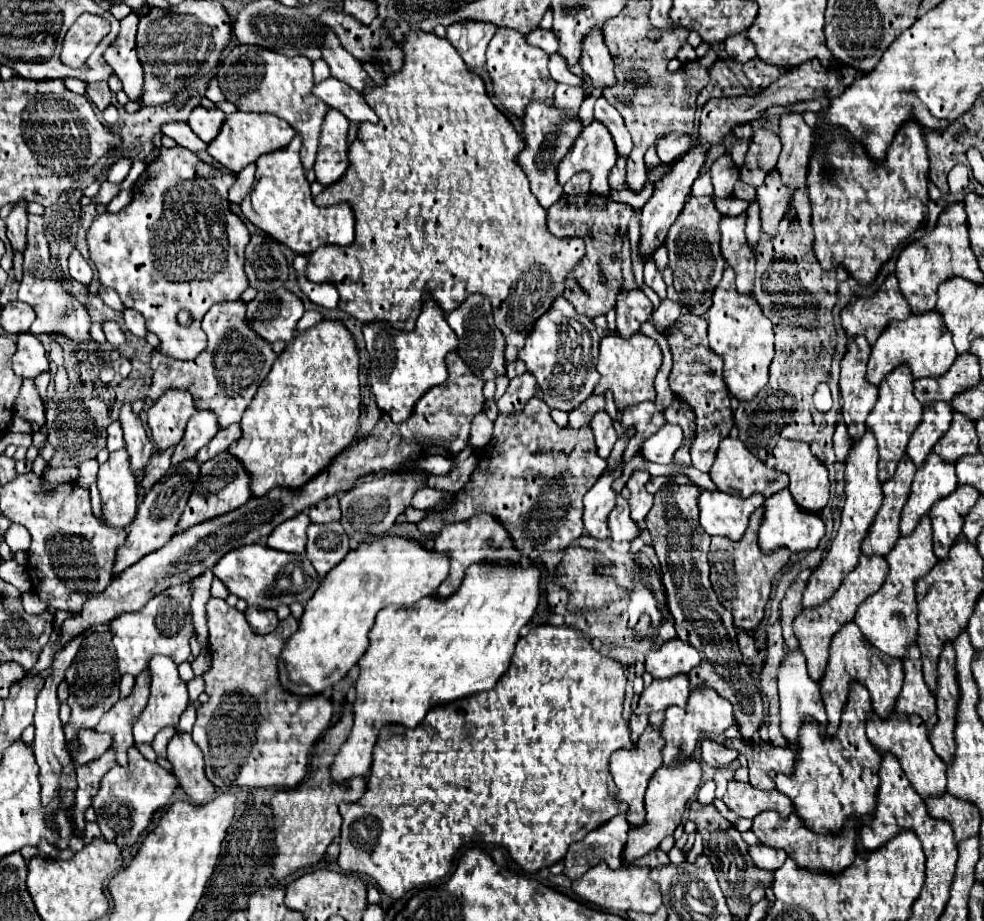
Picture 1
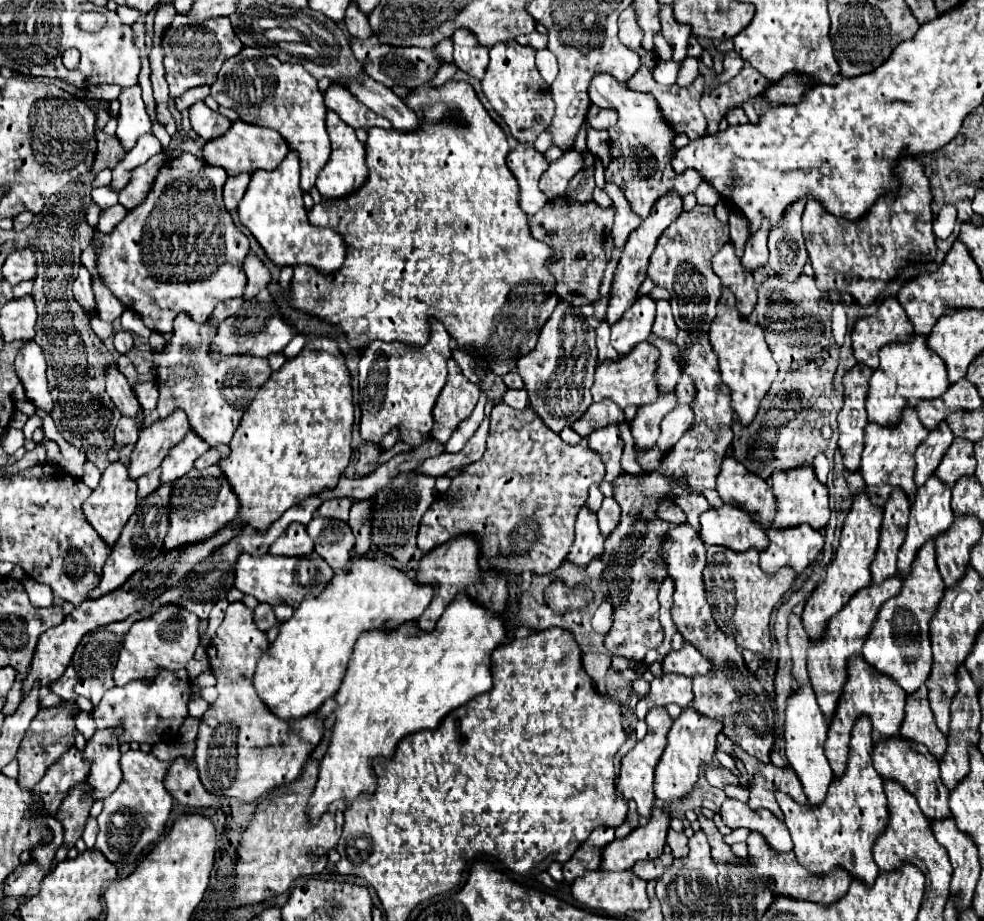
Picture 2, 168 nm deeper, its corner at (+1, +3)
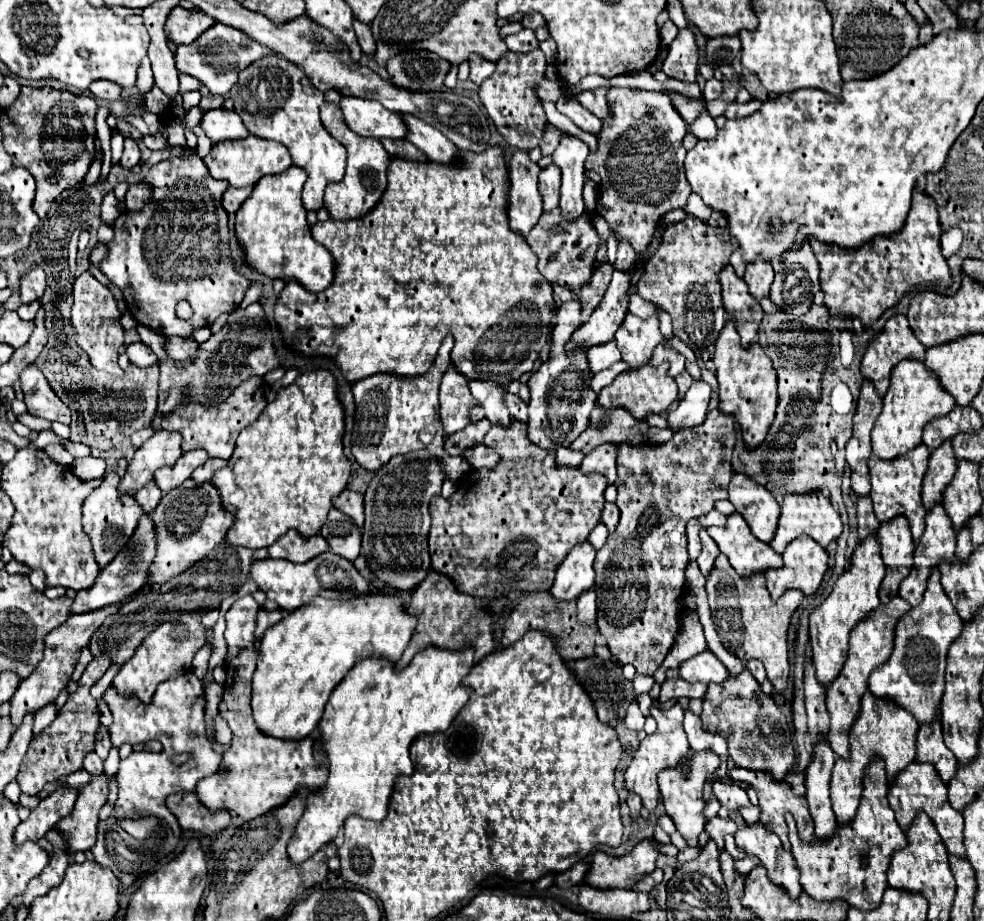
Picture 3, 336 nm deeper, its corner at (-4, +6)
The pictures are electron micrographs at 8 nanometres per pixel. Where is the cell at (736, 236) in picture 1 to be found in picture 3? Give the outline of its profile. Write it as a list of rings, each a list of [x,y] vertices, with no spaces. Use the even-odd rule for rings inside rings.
[[[730,264],[720,270],[720,284],[722,284],[722,302],[728,310],[730,318],[736,320],[738,334],[742,338],[742,344],[750,344],[756,340],[758,324],[764,316],[758,298],[754,298],[748,292],[746,282],[734,272]]]

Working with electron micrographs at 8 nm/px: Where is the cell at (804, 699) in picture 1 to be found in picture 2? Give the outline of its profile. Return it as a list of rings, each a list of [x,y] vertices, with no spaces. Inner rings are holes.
[[[801,687],[797,693],[793,693],[787,701],[787,717],[785,717],[785,755],[789,759],[789,765],[795,769],[803,791],[807,795],[807,803],[811,807],[817,807],[823,803],[829,783],[833,781],[833,773],[829,767],[827,757],[823,755],[823,743],[827,739],[827,721],[823,719],[823,713],[819,711],[815,693],[811,687]]]

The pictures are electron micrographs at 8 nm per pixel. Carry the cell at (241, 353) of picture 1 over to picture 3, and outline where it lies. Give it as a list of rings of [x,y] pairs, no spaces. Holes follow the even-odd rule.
[[[254,376],[252,380],[244,380],[240,388],[232,390],[232,396],[228,400],[206,408],[204,404],[192,400],[190,392],[184,394],[184,402],[180,402],[168,416],[162,418],[162,428],[164,430],[176,430],[182,434],[182,450],[194,450],[194,448],[204,448],[210,456],[214,458],[230,458],[234,452],[234,442],[240,434],[242,428],[250,426],[260,412],[266,406],[266,384],[264,378]]]

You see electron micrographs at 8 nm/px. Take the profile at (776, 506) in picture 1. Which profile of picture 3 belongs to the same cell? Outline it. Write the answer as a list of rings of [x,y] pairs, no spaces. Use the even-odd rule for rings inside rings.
[[[798,536],[788,544],[782,554],[784,564],[764,572],[766,586],[776,600],[788,588],[798,588],[804,594],[814,594],[828,568],[828,552],[810,540],[810,536]]]

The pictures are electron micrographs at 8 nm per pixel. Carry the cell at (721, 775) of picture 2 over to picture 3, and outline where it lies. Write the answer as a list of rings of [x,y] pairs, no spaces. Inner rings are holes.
[[[714,780],[712,788],[714,788],[714,796],[722,804],[726,804],[728,810],[732,810],[732,812],[736,812],[740,806],[748,806],[750,804],[746,790],[740,788],[738,784],[726,784],[722,780]]]

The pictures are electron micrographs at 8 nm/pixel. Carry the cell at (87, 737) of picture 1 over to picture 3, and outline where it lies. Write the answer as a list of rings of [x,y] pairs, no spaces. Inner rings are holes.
[[[58,786],[54,792],[42,798],[38,806],[32,808],[28,820],[18,824],[14,832],[16,842],[40,840],[54,824],[58,824],[58,820],[62,820],[68,812],[72,812],[76,796],[78,796],[78,790],[70,786]]]

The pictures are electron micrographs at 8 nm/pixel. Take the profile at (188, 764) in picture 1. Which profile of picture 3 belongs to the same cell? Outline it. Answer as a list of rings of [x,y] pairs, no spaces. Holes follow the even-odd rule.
[[[176,792],[168,796],[166,806],[178,818],[180,826],[186,830],[198,830],[202,834],[216,834],[230,824],[230,814],[220,810],[212,812],[200,804],[196,792]]]

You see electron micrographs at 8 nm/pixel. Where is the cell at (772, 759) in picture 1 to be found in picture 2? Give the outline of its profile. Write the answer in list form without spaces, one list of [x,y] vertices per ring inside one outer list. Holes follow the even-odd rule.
[[[743,751],[737,753],[737,757],[745,763],[745,771],[749,773],[749,779],[751,779],[751,787],[749,787],[749,807],[751,809],[755,811],[767,809],[775,813],[775,817],[781,819],[783,813],[779,811],[779,805],[775,801],[775,791],[783,791],[791,795],[791,799],[795,799],[799,805],[807,803],[803,795],[803,787],[797,775],[789,767],[779,769],[771,763],[765,765],[751,755],[743,755]]]

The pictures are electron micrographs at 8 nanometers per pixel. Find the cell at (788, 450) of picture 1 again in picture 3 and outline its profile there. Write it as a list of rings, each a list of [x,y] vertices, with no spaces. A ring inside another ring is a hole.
[[[814,490],[814,492],[806,492],[806,494],[786,494],[782,498],[782,514],[780,514],[780,524],[776,530],[776,536],[772,538],[772,548],[776,552],[784,552],[786,544],[794,538],[798,538],[800,534],[808,534],[812,536],[818,544],[822,544],[824,548],[828,546],[828,542],[836,540],[842,532],[842,520],[840,514],[834,510],[832,502],[828,500],[828,496],[822,494],[822,490]]]

